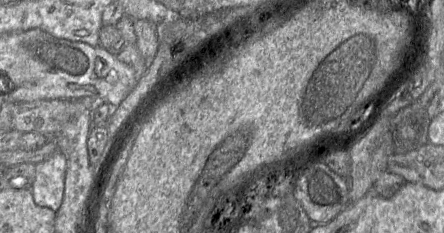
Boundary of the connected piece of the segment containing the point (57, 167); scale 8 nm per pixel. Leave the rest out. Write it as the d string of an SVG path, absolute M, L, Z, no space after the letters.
M58 150L48 159L35 164L35 167L36 175L30 188L34 202L56 212L64 196L66 157Z

